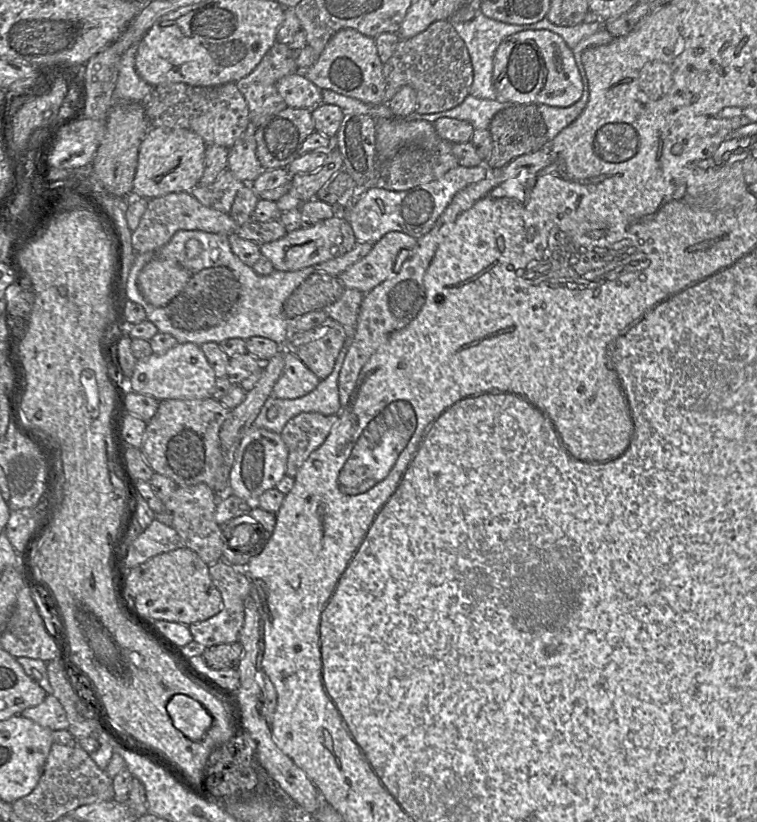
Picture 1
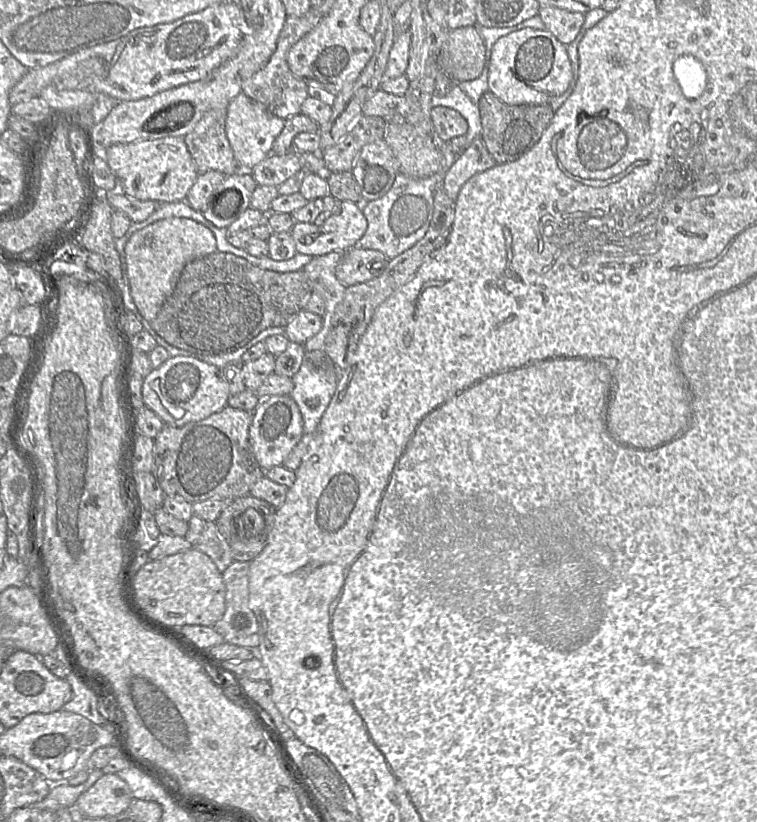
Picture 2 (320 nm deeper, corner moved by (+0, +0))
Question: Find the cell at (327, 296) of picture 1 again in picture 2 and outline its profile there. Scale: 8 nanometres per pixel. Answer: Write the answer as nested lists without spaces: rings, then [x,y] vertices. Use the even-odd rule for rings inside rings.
[[[217,250],[184,267],[176,288],[150,324],[176,348],[208,356],[226,355],[245,346],[265,329],[285,328],[304,309],[309,294],[303,270],[265,270]]]

